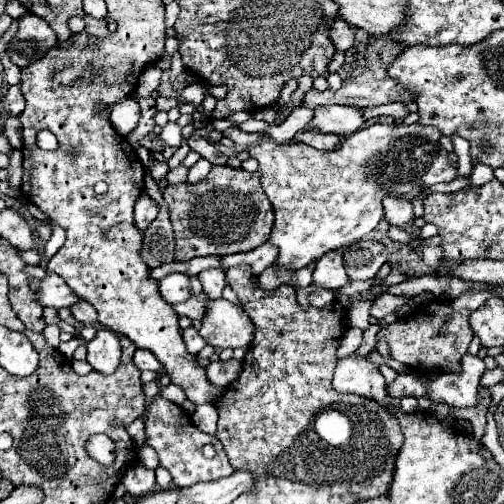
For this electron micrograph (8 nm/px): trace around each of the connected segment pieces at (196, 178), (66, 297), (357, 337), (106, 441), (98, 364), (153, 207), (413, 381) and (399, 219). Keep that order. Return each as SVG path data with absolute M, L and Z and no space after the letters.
M199 159L193 167L189 167L187 173L187 183L199 183L201 179L207 177L207 173L211 171L211 163L207 159Z
M47 273L47 277L41 281L41 287L35 291L35 299L41 303L41 307L55 307L55 309L77 303L73 291L55 273Z
M347 329L345 335L341 337L339 341L339 349L337 349L337 359L343 359L351 353L357 351L357 347L361 345L361 339L363 339L363 331L361 329Z
M93 435L87 445L87 453L91 459L95 459L99 465L109 467L115 461L115 443L107 435Z
M101 327L97 335L87 343L87 363L95 371L109 375L119 365L119 357L121 357L121 345L117 333Z
M143 193L135 203L135 223L137 223L137 227L141 231L145 231L147 225L157 217L157 213L159 213L159 205L147 193Z
M401 373L391 385L389 385L389 395L391 397L405 397L405 395L411 395L415 399L419 397L427 397L427 387L425 387L425 381L415 375L415 373Z
M385 195L383 199L383 207L385 207L385 219L391 225L397 225L401 229L405 229L407 233L419 235L419 229L411 227L409 221L413 219L413 211L411 211L411 203L405 197L395 197L395 195Z

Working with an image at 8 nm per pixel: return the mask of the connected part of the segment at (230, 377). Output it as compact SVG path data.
M229 359L229 361L211 361L207 367L207 379L209 383L217 385L217 387L227 387L229 383L233 383L239 377L241 371L241 363L237 359Z

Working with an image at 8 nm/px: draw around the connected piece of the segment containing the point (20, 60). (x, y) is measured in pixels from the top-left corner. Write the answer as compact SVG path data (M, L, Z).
M25 13L17 19L19 29L7 43L7 55L17 67L27 67L39 61L47 49L57 43L51 27L33 13Z

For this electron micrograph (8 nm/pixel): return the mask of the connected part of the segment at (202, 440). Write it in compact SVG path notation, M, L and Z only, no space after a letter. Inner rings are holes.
M155 397L147 405L145 435L147 435L147 443L159 455L159 465L171 473L175 487L191 487L201 481L215 481L215 479L227 477L235 471L231 467L231 463L227 461L227 455L225 455L219 439L215 435L207 435L207 433L199 431L193 425L187 411L183 411L181 407L177 407L175 403L171 403L163 397Z

